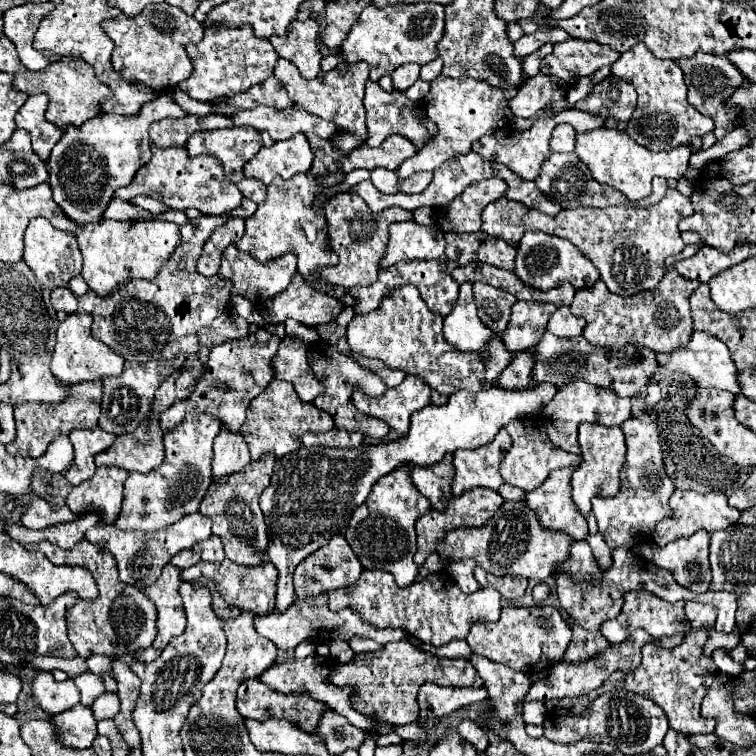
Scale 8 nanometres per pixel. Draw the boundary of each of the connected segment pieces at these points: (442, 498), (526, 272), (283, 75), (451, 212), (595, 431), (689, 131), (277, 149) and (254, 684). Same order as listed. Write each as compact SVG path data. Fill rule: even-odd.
M446 455L440 463L428 465L428 467L412 467L412 483L416 489L428 497L434 509L444 511L448 505L450 495L450 483L452 483L452 457Z
M542 231L524 233L524 237L520 239L520 245L518 245L514 273L518 275L518 279L522 283L526 283L534 289L544 289L544 291L550 291L566 281L574 289L590 287L600 277L596 267L592 265L592 261L588 257L584 257L572 243L568 243L568 239L560 239L560 237L542 233Z
M278 59L276 69L274 69L274 77L284 83L284 87L288 89L288 97L292 99L292 103L308 113L314 113L322 119L332 121L338 127L338 133L330 139L330 143L334 145L334 149L338 149L342 155L352 153L356 147L362 147L368 139L368 131L366 131L366 121L364 121L364 85L368 81L368 73L370 67L368 63L340 63L336 69L332 71L320 71L320 75L312 81L306 81L298 67L286 59Z
M500 177L470 183L458 197L436 211L438 225L444 231L472 233L480 231L480 211L484 205L506 195L508 183Z
M582 423L578 433L578 443L582 449L582 465L574 469L570 477L572 487L572 501L578 507L578 511L586 517L590 513L590 499L592 497L616 497L620 491L620 471L626 461L626 445L624 445L624 433L620 427L604 427L598 423Z
M638 43L630 51L622 53L610 67L612 75L634 85L638 93L638 105L628 121L626 133L642 147L650 151L668 151L678 145L688 145L694 137L704 137L714 131L714 121L706 119L696 107L688 103L688 87L676 61L656 59L644 43Z
M294 135L286 141L276 141L272 147L262 147L244 167L246 177L256 177L270 185L274 177L292 179L298 173L310 173L314 153L306 135Z
M246 679L240 687L238 687L238 699L236 699L236 707L240 711L240 715L244 719L258 719L258 721L266 721L266 719L288 719L288 721L296 721L298 719L298 725L306 731L306 733L312 733L318 719L320 719L320 713L324 709L328 709L328 705L322 705L320 701L314 701L312 697L304 695L304 693L298 693L298 695L284 695L284 693L278 693L278 691L272 691L270 687L266 687L264 683L260 683L260 679Z

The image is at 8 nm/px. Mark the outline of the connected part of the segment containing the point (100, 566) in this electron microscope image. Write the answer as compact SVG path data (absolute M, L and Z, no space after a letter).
M86 539L76 543L76 547L72 547L70 551L64 551L48 541L40 541L36 545L36 551L44 553L54 565L70 563L88 569L98 585L100 595L96 601L78 601L74 607L68 609L68 637L78 657L92 651L96 655L108 655L112 659L118 659L124 655L134 655L136 651L152 645L152 639L156 637L156 607L148 597L144 597L138 587L132 587L118 579L116 559L112 559L110 551L104 551L104 547L96 547Z

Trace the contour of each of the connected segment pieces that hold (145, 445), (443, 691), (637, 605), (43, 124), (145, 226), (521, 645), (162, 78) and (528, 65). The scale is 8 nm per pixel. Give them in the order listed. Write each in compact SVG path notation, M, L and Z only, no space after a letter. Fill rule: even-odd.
M140 431L116 437L112 447L96 455L96 467L120 467L126 471L150 473L164 459L162 431Z
M424 683L418 693L420 721L426 719L426 711L432 709L440 719L460 707L484 701L488 697L486 687L440 687L436 683Z
M630 591L624 599L624 607L620 611L620 615L612 621L606 621L602 625L602 635L610 641L610 645L620 645L628 635L630 631L634 629L644 629L648 635L652 637L670 637L670 635L676 635L676 633L688 633L692 629L692 625L688 623L686 615L684 615L684 603L668 603L648 591Z
M30 95L28 101L16 115L16 125L26 129L32 135L32 149L40 155L42 161L48 159L52 147L60 141L62 131L44 119L44 111L48 105L48 95Z
M100 219L98 223L84 225L82 233L76 235L80 253L84 257L82 277L88 287L100 295L108 297L128 279L154 279L162 265L172 257L176 247L182 243L180 227L170 221L112 221Z
M504 607L498 623L476 623L466 637L472 653L484 655L496 663L504 663L510 669L536 675L556 665L566 645L572 639L572 631L556 607Z
M156 3L144 7L136 17L118 15L102 23L102 29L114 41L112 67L128 83L144 83L150 89L168 89L176 87L180 81L192 75L192 63L186 55L188 43L198 43L202 39L202 25L186 15L182 9L168 3Z
M544 45L544 47L540 47L538 51L526 55L526 57L524 57L524 65L522 65L522 67L524 67L524 73L526 73L528 77L538 75L538 73L540 73L540 61L542 61L550 51L552 51L552 45Z

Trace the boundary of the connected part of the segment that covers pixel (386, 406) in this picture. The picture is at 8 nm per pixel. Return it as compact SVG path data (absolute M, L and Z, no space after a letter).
M406 375L398 387L388 389L380 397L356 393L352 401L358 411L384 419L398 433L398 437L404 437L408 435L410 415L430 403L430 387L418 375Z

